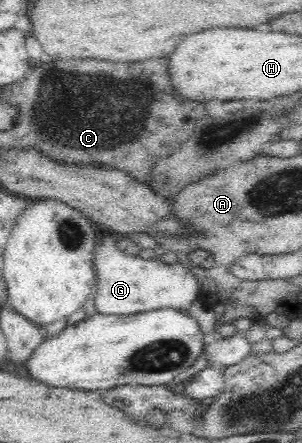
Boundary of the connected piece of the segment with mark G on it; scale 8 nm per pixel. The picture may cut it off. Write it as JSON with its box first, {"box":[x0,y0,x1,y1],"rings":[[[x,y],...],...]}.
{"box":[92,236,201,314],"rings":[[[113,236],[105,238],[97,243],[92,258],[98,281],[97,291],[93,295],[97,314],[137,314],[165,306],[189,313],[187,309],[201,296],[201,286],[189,268],[179,262],[169,264],[160,259],[126,255],[117,247],[118,240]]]}

